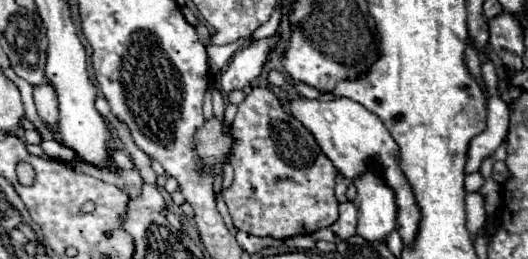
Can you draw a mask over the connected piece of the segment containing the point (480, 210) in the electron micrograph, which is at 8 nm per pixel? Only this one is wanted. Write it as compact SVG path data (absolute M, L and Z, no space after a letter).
M472 192L466 196L466 214L468 214L468 230L472 238L476 238L478 230L486 222L486 210L484 210L484 198L478 192Z

